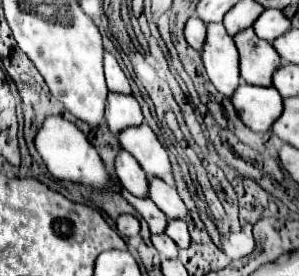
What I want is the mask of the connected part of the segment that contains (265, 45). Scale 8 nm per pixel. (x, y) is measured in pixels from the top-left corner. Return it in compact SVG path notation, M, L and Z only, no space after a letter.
M245 29L235 35L235 45L241 57L241 77L249 85L269 87L273 73L281 65L281 57L269 41L255 35L253 29Z

